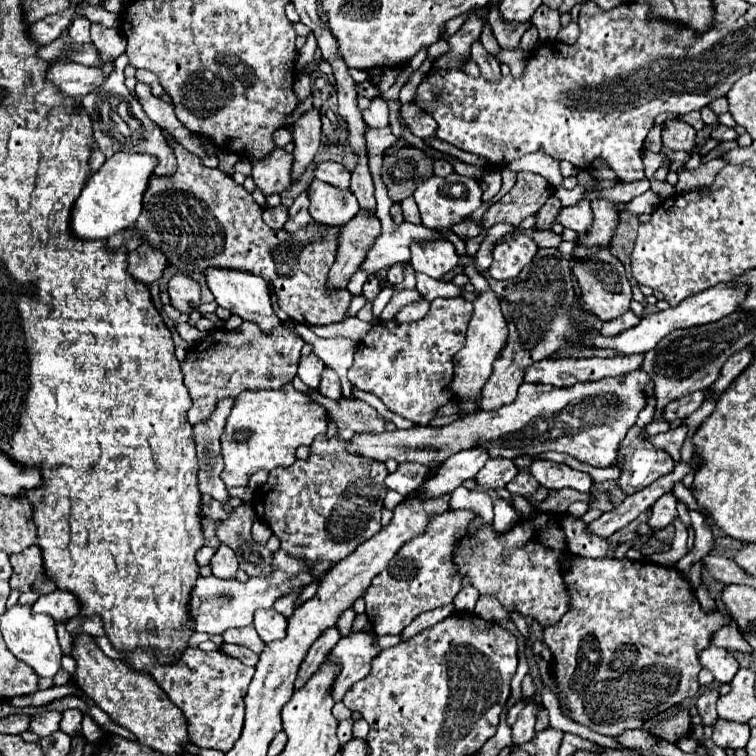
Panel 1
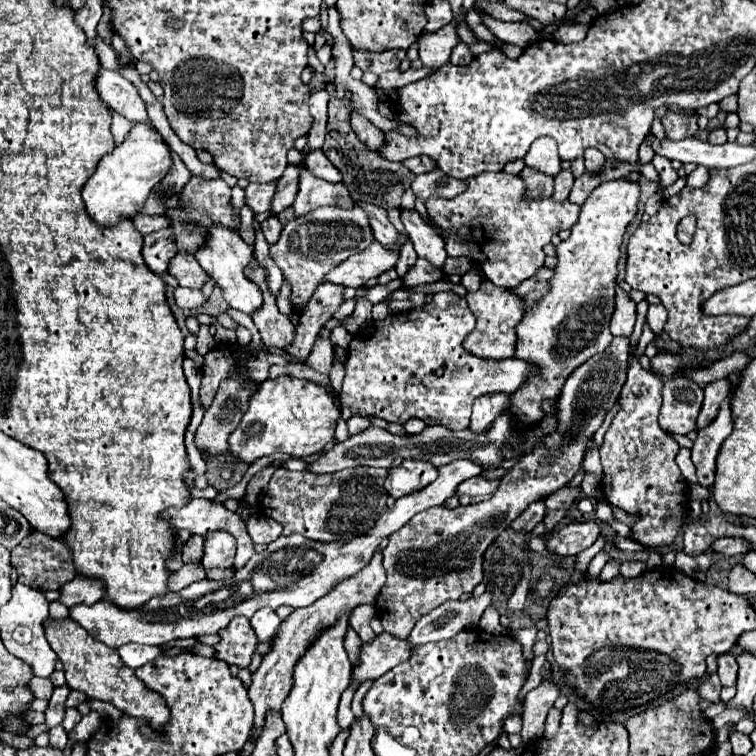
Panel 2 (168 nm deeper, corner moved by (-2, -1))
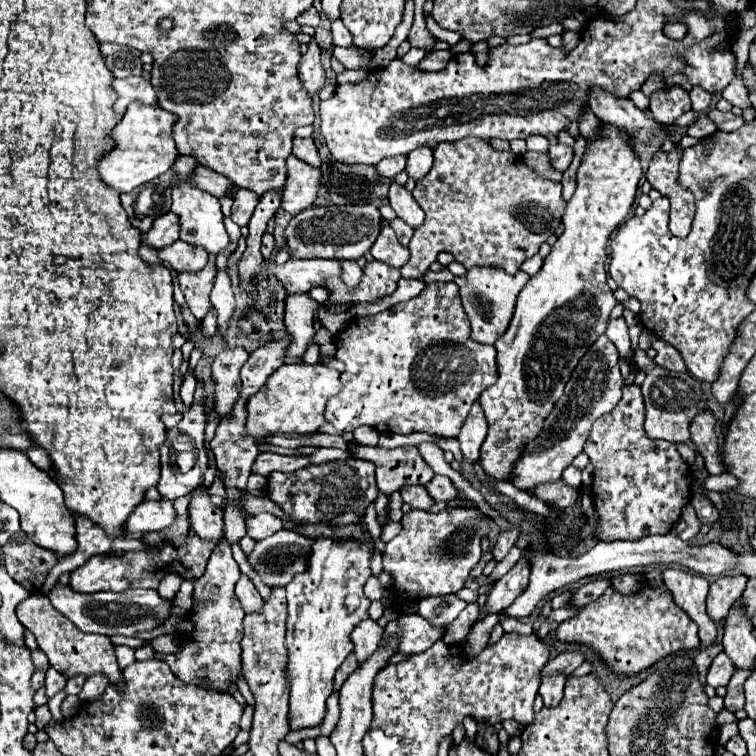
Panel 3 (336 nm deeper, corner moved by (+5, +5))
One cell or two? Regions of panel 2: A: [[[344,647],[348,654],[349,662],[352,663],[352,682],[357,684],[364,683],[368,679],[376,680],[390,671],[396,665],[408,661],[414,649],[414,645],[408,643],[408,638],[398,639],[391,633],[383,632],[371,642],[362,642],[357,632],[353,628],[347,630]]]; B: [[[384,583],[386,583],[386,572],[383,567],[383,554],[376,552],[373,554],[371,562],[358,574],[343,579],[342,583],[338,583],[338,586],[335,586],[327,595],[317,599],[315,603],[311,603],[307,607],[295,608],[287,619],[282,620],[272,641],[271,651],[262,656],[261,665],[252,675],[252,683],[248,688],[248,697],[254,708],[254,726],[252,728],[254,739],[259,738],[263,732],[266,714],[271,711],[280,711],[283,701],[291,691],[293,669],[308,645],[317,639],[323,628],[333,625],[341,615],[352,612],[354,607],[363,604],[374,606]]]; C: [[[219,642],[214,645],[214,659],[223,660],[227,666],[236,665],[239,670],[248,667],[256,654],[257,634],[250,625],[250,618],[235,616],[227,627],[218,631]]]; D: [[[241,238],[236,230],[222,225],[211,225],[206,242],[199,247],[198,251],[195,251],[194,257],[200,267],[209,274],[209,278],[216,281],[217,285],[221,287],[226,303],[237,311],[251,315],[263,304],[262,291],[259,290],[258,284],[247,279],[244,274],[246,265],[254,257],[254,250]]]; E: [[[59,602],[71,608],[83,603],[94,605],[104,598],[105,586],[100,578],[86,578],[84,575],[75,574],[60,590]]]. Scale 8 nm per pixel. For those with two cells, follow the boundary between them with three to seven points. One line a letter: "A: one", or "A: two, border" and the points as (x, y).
A: two, border (364, 642), (359, 651), (359, 664), (354, 668)
B: one
C: one
D: one
E: one

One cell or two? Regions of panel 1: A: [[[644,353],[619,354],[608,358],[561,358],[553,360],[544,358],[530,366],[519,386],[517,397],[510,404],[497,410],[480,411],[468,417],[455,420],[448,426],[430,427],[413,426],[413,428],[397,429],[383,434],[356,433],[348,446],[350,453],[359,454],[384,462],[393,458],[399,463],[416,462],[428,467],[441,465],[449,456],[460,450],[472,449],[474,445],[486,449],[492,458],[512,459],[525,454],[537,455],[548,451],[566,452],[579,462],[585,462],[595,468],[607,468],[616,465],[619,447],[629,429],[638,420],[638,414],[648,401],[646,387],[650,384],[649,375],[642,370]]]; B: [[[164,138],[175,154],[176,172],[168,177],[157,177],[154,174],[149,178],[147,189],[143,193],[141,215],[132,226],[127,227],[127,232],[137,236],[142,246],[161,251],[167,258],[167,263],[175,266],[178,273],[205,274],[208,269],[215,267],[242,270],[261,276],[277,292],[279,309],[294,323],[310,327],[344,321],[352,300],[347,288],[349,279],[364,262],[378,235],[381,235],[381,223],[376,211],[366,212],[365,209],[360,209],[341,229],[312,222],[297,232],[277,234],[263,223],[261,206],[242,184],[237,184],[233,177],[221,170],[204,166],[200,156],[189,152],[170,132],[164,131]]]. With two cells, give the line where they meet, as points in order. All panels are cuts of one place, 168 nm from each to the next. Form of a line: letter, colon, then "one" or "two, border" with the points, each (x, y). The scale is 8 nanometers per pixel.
A: two, border (640, 368), (617, 376), (579, 381), (568, 386), (523, 381)
B: two, border (340, 229), (337, 233), (334, 259), (328, 270), (327, 283), (332, 288), (346, 288)

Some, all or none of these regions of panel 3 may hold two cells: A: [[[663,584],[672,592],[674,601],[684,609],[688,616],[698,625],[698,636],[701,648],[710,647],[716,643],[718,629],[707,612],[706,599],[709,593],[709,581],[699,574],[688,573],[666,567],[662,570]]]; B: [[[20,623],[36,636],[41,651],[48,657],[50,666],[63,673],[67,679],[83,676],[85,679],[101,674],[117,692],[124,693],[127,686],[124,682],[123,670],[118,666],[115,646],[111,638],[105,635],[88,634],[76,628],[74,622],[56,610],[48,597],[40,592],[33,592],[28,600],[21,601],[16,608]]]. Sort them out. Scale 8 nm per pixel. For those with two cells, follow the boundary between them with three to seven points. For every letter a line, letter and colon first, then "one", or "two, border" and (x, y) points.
A: one
B: one

